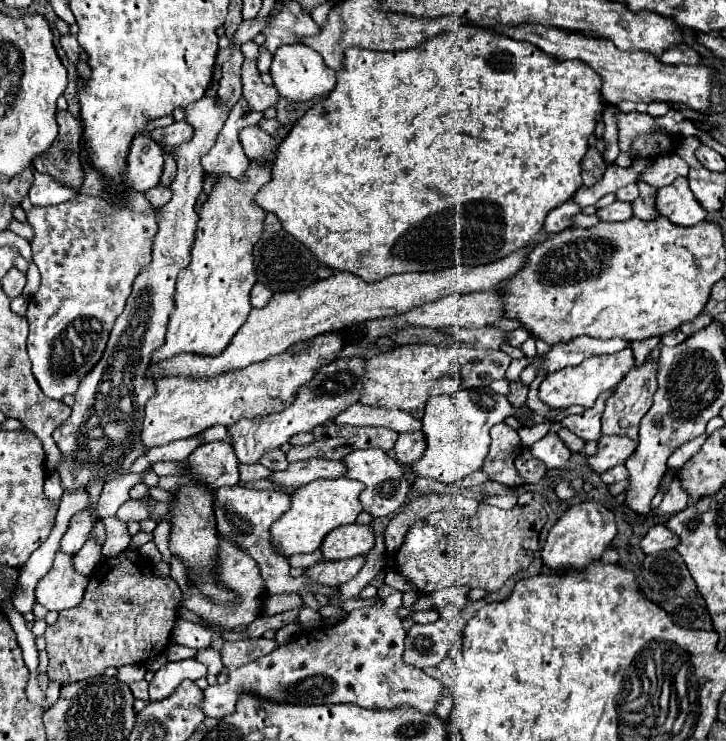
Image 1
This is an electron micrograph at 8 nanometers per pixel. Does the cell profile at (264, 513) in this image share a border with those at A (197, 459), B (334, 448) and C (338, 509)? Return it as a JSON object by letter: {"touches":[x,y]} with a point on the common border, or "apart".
{"A":{"touches":[226,485]},"B":"apart","C":{"touches":[276,520]}}

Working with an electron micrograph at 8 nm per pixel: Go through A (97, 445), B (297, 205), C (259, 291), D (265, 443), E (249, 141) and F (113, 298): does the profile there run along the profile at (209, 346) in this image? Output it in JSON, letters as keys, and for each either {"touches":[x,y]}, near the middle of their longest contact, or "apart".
{"A":{"touches":[175,291]},"B":{"touches":[260,190]},"C":{"touches":[249,295]},"D":"apart","E":{"touches":[260,163]},"F":"apart"}

